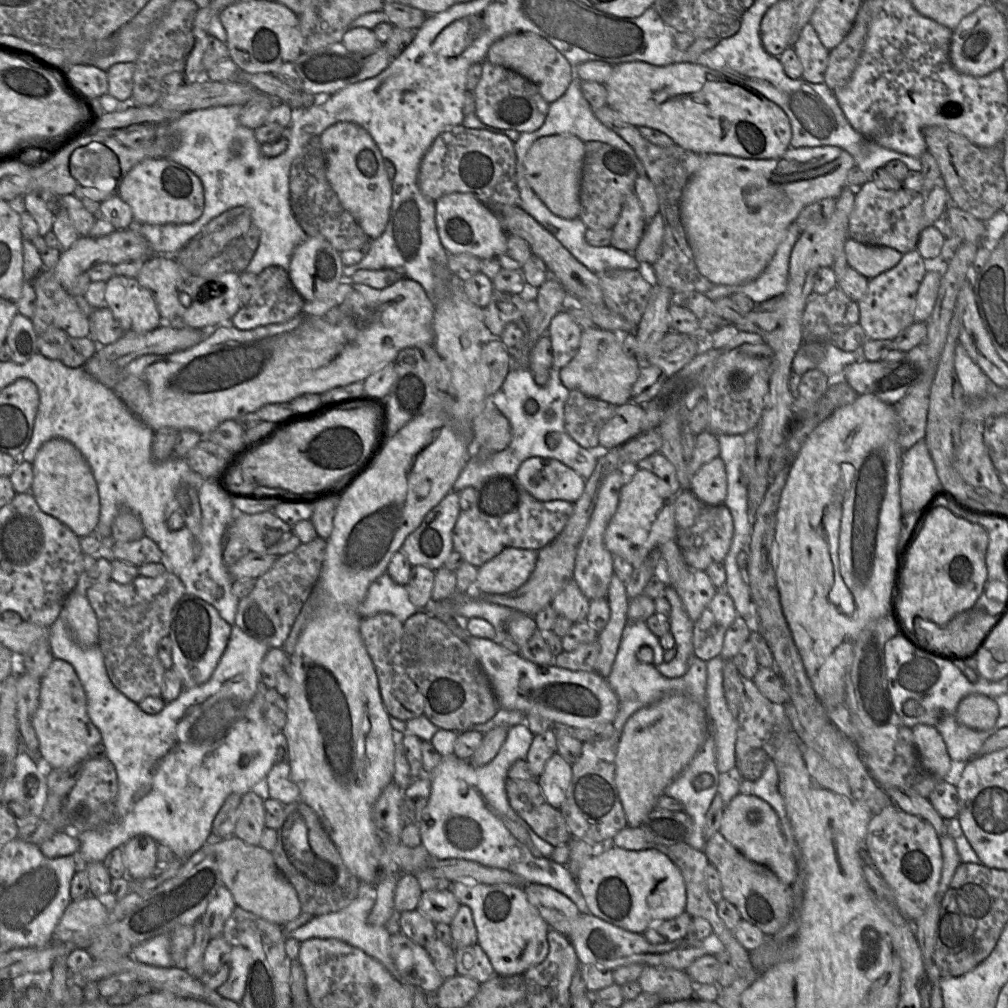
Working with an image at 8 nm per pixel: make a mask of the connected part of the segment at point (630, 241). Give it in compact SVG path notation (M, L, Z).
M633 191L625 198L619 219L612 228L611 246L633 254L646 225L643 209Z

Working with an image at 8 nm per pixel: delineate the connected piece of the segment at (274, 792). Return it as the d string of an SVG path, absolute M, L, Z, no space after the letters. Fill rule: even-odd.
M288 762L273 765L265 778L271 798L283 805L300 800L300 790L291 778Z

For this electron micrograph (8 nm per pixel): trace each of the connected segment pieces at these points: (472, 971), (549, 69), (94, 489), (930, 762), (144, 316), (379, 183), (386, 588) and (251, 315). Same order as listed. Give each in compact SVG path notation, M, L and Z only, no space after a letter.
M478 943L455 949L455 962L457 974L471 977L480 984L496 974L487 954Z
M532 32L509 34L496 40L489 47L486 59L492 64L511 69L536 84L549 104L558 100L576 77L575 69L569 61L550 42Z
M52 439L39 449L33 467L31 493L41 510L67 525L78 537L91 534L99 522L98 487L81 452L69 441Z
M925 724L913 726L912 732L921 765L927 772L944 780L954 762L948 754L941 734L935 727Z
M111 277L106 282L105 305L126 332L144 333L163 323L153 296L134 277Z
M337 122L319 136L326 157L326 178L330 186L341 205L355 218L368 238L378 238L386 228L392 203L391 180L378 146L367 130L352 122Z
M387 572L370 584L365 599L358 606L361 617L387 612L402 623L419 610L410 601L406 586L396 583Z
M269 266L257 276L257 284L251 299L240 307L230 323L240 330L250 330L269 324L287 322L300 313L304 299L297 292L289 277L288 270L279 266Z

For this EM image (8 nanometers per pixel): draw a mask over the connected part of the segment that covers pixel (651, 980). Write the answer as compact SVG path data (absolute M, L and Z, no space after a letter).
M645 966L638 982L643 992L657 994L663 1002L696 998L694 982L685 970Z

